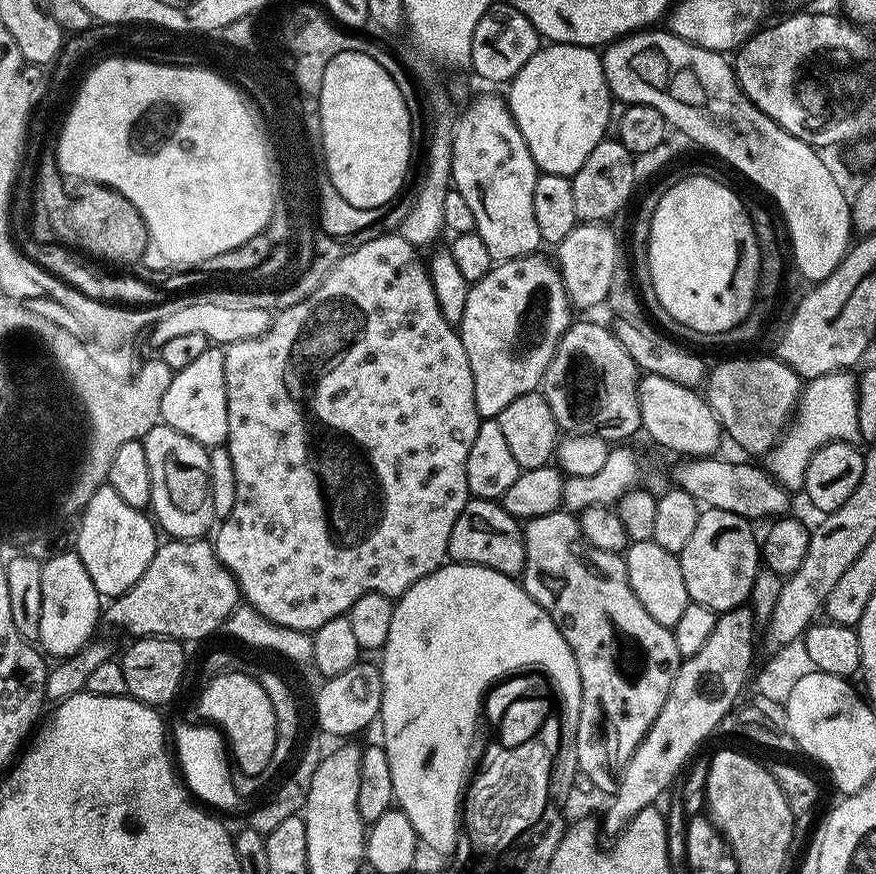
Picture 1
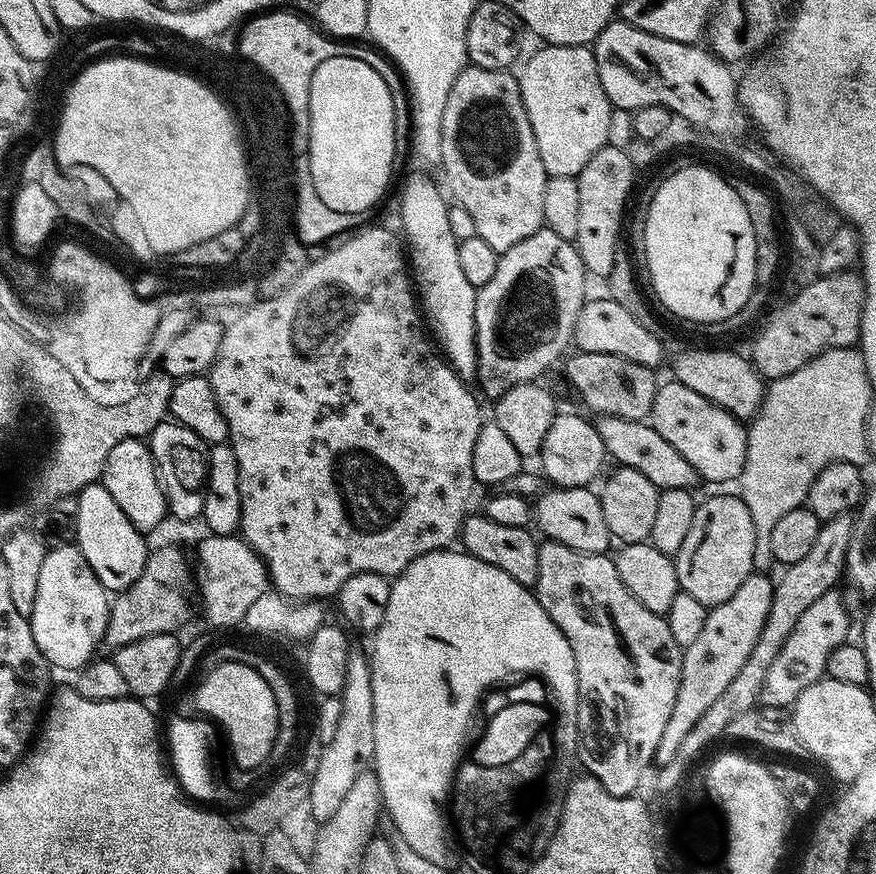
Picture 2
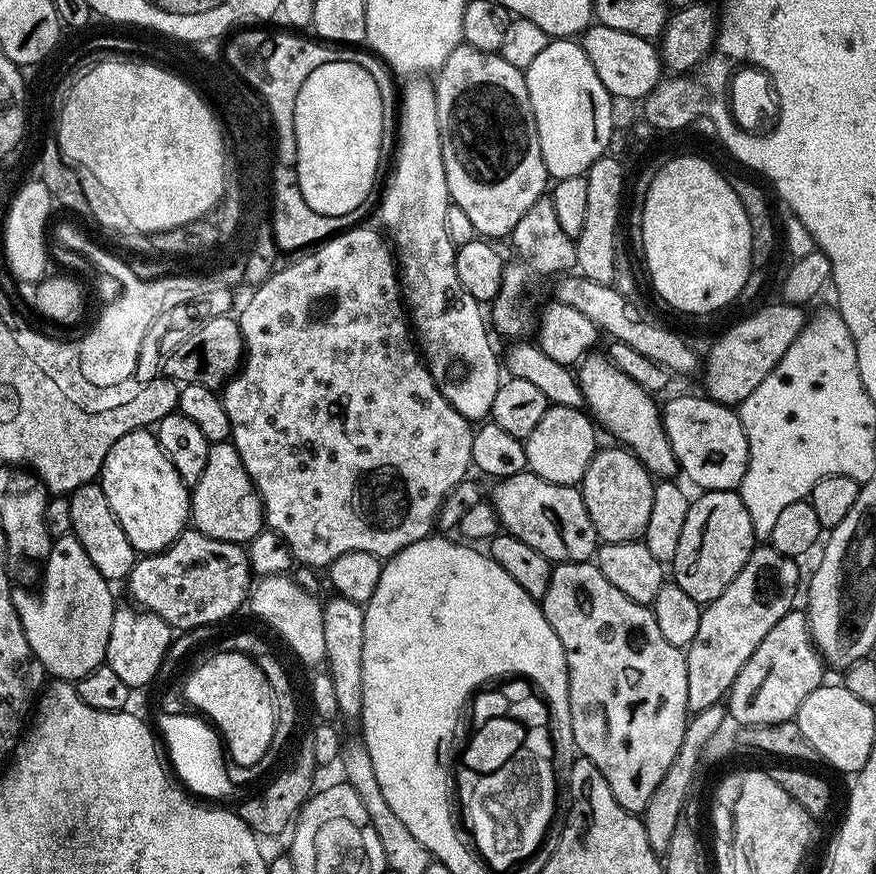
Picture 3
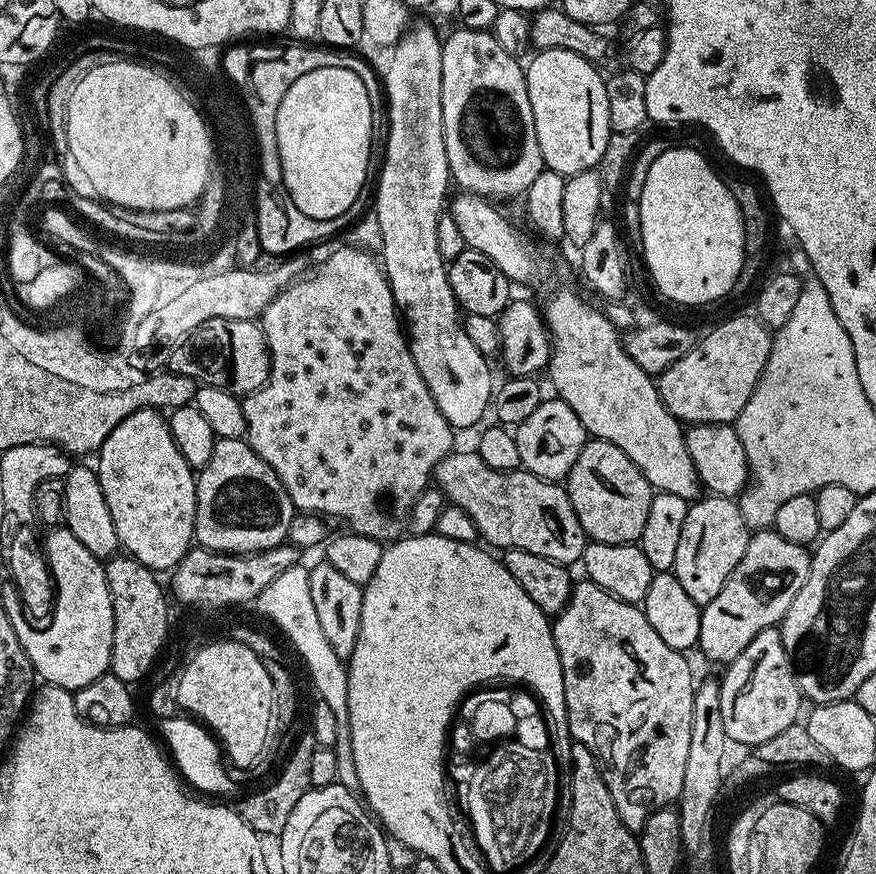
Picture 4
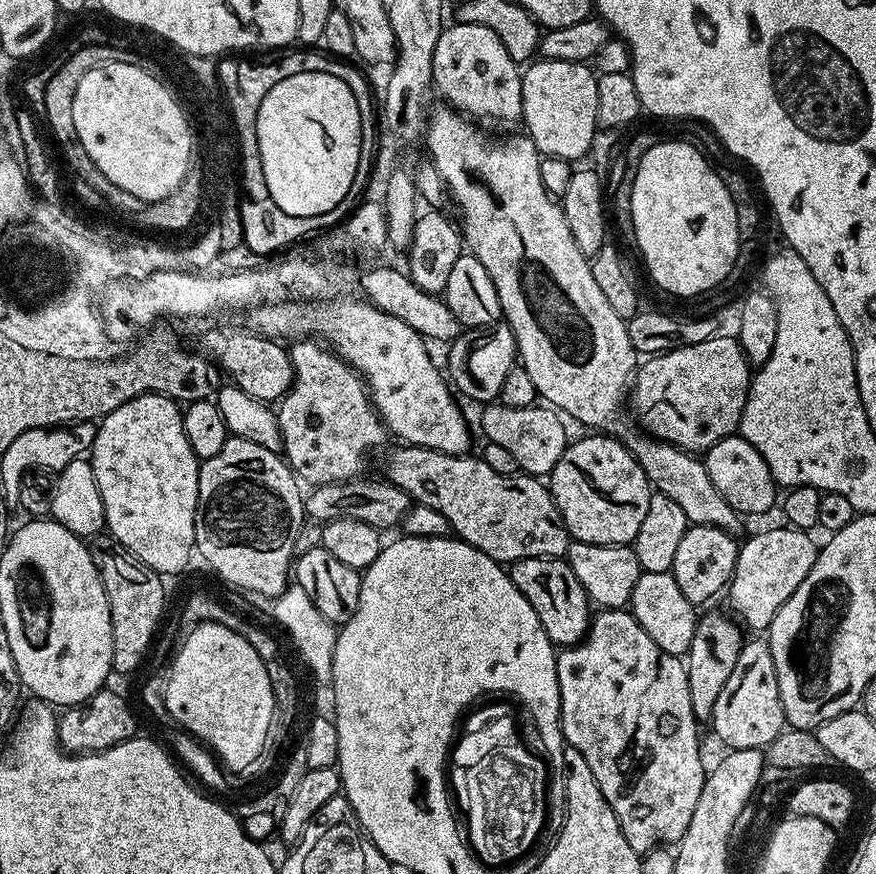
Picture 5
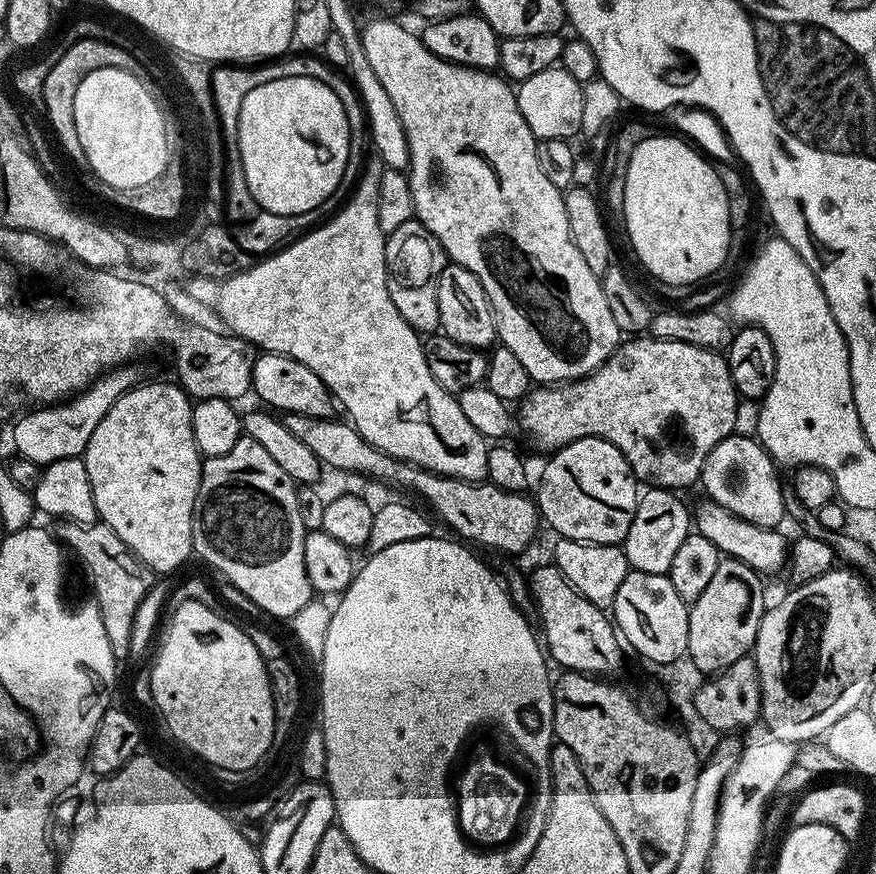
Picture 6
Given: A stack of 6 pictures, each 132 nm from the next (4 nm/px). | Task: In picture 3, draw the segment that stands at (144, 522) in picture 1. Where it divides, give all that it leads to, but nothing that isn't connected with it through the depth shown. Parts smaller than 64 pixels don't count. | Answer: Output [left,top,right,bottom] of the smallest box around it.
[70,483,138,582]

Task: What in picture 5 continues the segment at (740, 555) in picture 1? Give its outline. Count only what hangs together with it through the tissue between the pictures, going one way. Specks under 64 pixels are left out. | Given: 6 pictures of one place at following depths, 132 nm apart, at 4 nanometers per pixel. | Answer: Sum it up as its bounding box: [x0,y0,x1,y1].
[671,524,740,606]

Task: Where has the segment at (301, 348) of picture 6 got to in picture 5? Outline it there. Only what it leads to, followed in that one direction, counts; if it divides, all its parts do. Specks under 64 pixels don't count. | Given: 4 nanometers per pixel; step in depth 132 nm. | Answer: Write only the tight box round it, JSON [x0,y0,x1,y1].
[247,298,473,456]

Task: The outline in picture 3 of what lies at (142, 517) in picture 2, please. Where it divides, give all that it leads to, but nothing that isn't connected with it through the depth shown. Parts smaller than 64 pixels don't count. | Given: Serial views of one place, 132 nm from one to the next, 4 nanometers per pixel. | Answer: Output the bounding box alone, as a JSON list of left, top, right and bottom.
[98,428,192,554]

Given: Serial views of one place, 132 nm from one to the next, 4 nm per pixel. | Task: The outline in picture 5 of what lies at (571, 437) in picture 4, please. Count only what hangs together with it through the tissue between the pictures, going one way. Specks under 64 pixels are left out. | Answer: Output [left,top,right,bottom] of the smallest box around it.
[481,402,568,475]

